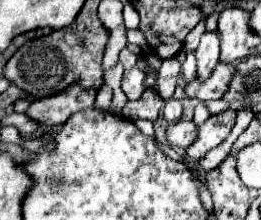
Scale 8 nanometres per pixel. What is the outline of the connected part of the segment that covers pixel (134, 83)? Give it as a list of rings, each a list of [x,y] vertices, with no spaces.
[[[137,67],[133,69],[127,69],[123,73],[123,79],[121,79],[121,89],[123,93],[127,95],[127,99],[135,101],[137,97],[141,97],[141,93],[145,91],[145,85],[143,85],[143,79],[145,79],[145,73]]]

